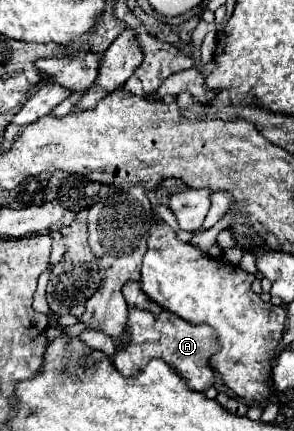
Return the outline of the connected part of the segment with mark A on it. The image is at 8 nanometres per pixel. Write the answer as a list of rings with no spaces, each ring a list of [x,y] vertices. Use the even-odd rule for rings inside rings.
[[[129,307],[127,329],[131,333],[131,343],[127,347],[119,349],[111,357],[115,369],[121,375],[125,375],[125,377],[139,375],[139,371],[151,359],[159,357],[165,363],[169,363],[185,379],[189,389],[207,391],[215,383],[215,371],[213,371],[209,361],[219,351],[219,343],[217,343],[215,331],[211,327],[207,327],[207,325],[191,325],[191,323],[183,321],[181,317],[177,317],[175,313],[169,313],[169,311],[153,315],[153,313],[147,313],[143,309],[139,311],[135,307]]]

